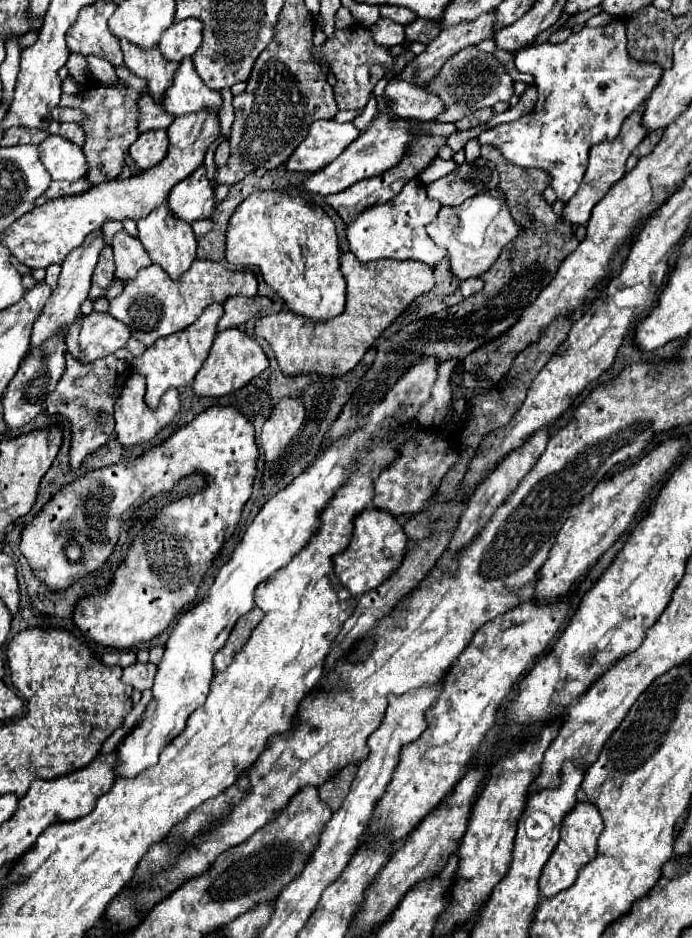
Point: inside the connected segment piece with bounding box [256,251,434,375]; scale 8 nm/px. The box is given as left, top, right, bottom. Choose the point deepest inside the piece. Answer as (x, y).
(378, 292)

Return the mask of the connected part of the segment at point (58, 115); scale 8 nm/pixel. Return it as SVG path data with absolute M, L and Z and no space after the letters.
M61 106L55 107L54 111L52 111L52 117L56 119L56 121L63 122L74 122L82 126L84 122L85 115L79 109L72 108L64 108Z

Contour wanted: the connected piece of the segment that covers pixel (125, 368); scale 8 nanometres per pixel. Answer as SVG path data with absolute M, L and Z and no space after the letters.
M66 353L66 371L50 397L46 399L48 415L62 415L72 425L72 447L70 447L70 465L78 469L82 461L102 447L114 431L114 403L126 377L130 375L130 365L116 355L108 355L90 365L78 363L70 353Z

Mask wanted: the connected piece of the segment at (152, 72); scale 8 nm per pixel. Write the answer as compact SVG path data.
M120 41L124 53L124 65L138 77L146 79L150 85L150 95L160 103L164 91L172 85L172 77L178 69L178 63L166 61L158 49L138 49L130 41Z

